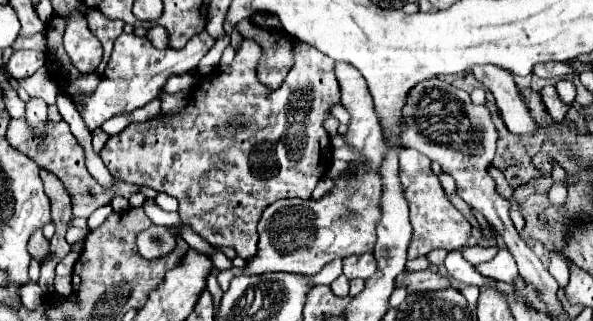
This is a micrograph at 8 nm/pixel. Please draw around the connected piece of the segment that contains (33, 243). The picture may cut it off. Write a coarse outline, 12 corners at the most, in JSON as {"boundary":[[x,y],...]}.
{"boundary":[[42,230],[28,240],[28,252],[36,262],[50,254],[50,242]]}

